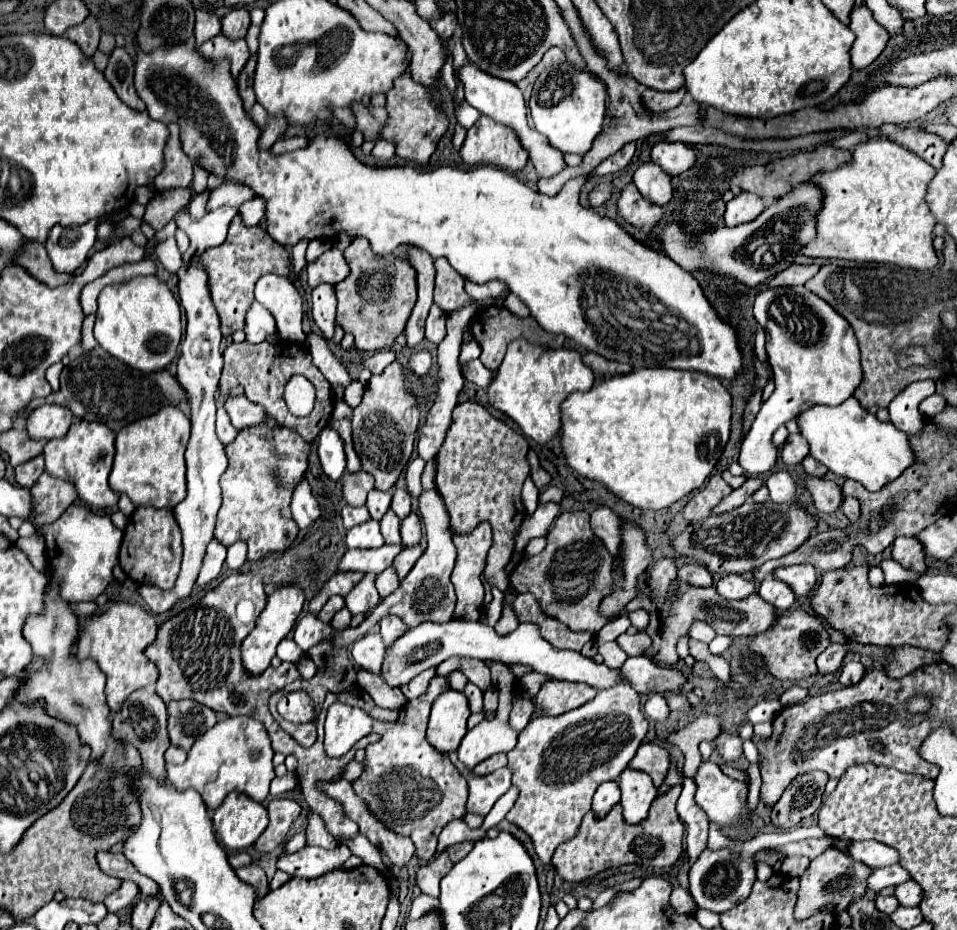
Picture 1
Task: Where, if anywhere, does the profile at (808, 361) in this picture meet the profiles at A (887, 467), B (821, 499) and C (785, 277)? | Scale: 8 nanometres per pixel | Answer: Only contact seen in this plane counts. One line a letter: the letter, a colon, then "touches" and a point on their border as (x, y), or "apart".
A: touches (822, 403)
B: apart
C: touches (783, 285)

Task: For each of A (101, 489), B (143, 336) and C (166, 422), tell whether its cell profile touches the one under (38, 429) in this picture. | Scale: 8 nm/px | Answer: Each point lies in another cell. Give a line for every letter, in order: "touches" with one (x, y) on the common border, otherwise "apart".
A: touches (65, 434)
B: apart
C: apart

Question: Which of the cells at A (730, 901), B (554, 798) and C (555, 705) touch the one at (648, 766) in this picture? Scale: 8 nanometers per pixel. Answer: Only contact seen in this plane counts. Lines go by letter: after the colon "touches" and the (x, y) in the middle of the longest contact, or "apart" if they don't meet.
A: apart
B: touches (636, 751)
C: apart

